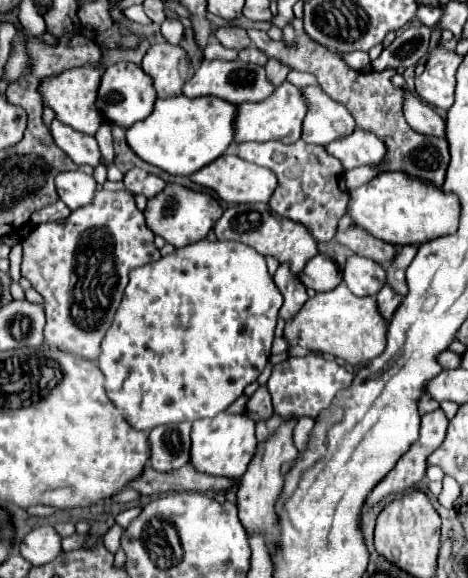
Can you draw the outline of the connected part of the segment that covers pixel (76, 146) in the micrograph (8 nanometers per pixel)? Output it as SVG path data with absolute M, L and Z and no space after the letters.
M52 120L50 132L56 140L56 144L76 162L76 164L90 164L96 166L100 162L100 148L96 144L96 138L84 132L78 132L60 120Z

